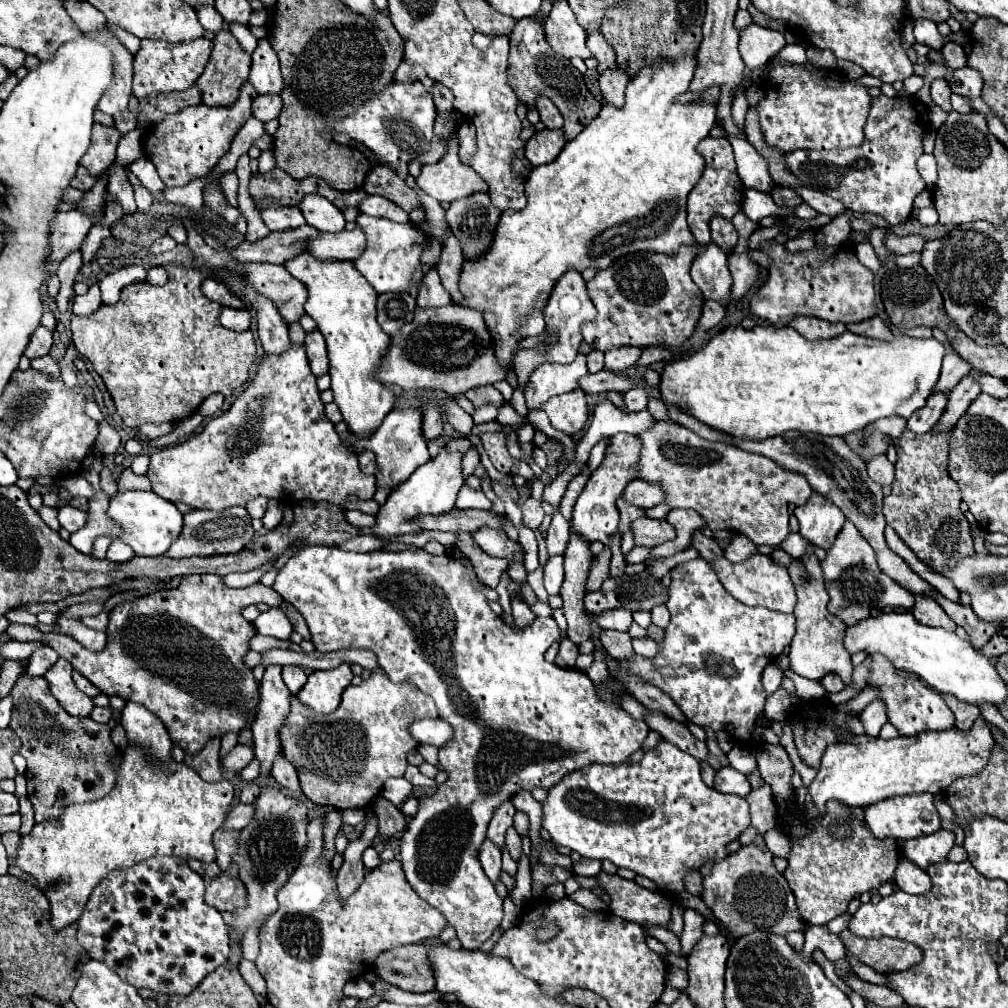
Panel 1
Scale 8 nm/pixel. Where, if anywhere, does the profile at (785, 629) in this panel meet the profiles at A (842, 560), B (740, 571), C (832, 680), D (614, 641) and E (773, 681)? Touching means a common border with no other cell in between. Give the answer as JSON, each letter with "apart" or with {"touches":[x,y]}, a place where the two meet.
{"A":"apart","B":{"touches":[738,599]},"C":"apart","D":{"touches":[625,659]},"E":{"touches":[761,678]}}

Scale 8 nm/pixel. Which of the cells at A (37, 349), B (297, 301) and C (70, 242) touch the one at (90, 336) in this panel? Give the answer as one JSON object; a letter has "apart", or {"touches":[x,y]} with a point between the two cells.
{"A":"apart","B":{"touches":[262,262]},"C":"apart"}

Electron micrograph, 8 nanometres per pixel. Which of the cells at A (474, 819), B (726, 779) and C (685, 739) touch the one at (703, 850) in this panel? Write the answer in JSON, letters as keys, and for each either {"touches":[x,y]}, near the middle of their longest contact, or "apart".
{"A":{"touches":[584,767]},"B":{"touches":[727,793]},"C":{"touches":[681,749]}}

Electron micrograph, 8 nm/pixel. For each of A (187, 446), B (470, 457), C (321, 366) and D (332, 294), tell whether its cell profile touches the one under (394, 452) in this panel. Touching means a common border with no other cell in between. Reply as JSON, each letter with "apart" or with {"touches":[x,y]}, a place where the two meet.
{"A":{"touches":[374,481]},"B":"apart","C":"apart","D":{"touches":[382,421]}}

